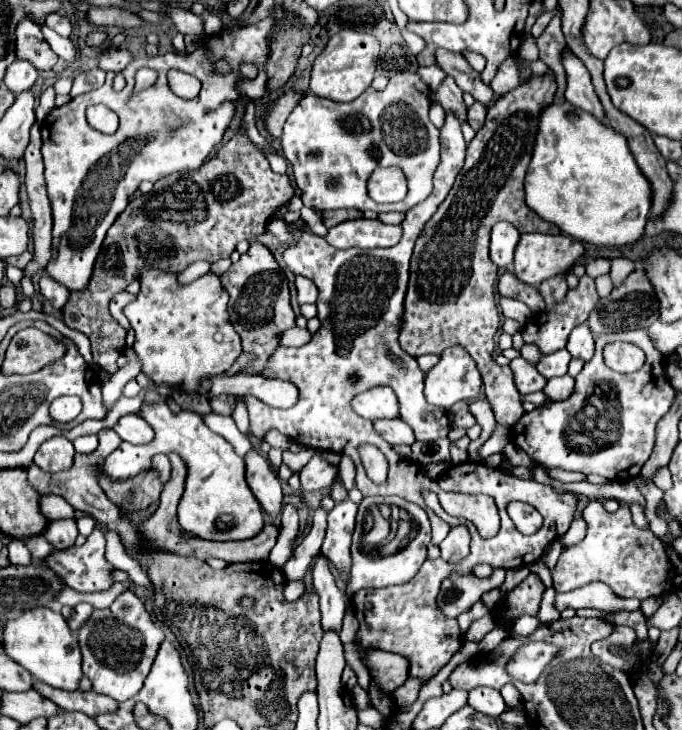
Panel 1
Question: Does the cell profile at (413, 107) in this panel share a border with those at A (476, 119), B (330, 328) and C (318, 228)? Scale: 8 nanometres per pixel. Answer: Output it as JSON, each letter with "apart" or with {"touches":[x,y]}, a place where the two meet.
{"A":"apart","B":{"touches":[433,173]},"C":{"touches":[312,208]}}

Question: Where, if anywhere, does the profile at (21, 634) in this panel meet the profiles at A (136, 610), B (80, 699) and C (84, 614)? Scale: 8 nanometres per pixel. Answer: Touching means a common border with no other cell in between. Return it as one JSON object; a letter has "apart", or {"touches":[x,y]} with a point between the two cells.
{"A":{"touches":[81,654]},"B":{"touches":[63,689]},"C":{"touches":[69,628]}}

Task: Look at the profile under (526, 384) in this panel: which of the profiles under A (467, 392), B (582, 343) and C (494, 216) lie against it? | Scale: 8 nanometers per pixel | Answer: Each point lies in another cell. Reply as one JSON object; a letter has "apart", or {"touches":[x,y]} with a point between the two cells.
{"A":"apart","B":"apart","C":{"touches":[513,380]}}

